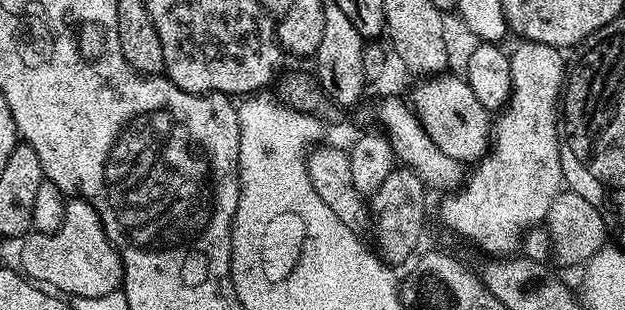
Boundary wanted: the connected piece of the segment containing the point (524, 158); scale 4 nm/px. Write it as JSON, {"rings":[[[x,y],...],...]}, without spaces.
{"rings":[[[524,40],[516,49],[511,49],[510,78],[512,95],[494,120],[494,146],[473,167],[466,182],[449,191],[440,204],[440,220],[452,232],[473,240],[484,252],[493,257],[508,258],[521,251],[524,236],[532,228],[543,225],[554,198],[562,191],[562,162],[560,142],[562,139],[562,116],[558,109],[566,79],[566,56],[554,46],[542,42]]]}

